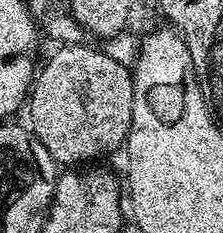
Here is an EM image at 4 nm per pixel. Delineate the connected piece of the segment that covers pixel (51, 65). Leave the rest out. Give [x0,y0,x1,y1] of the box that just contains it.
[27,43,133,164]

